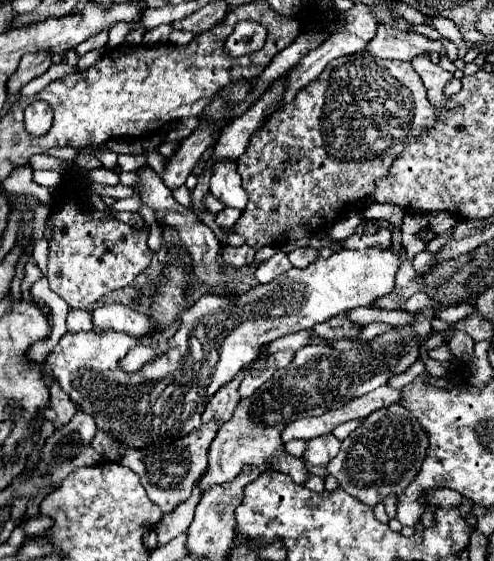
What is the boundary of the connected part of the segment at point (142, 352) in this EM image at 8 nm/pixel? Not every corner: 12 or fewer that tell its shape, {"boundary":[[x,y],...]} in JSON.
{"boundary":[[143,337],[143,345],[131,349],[121,361],[125,371],[135,373],[159,351],[149,345],[151,337]]}

